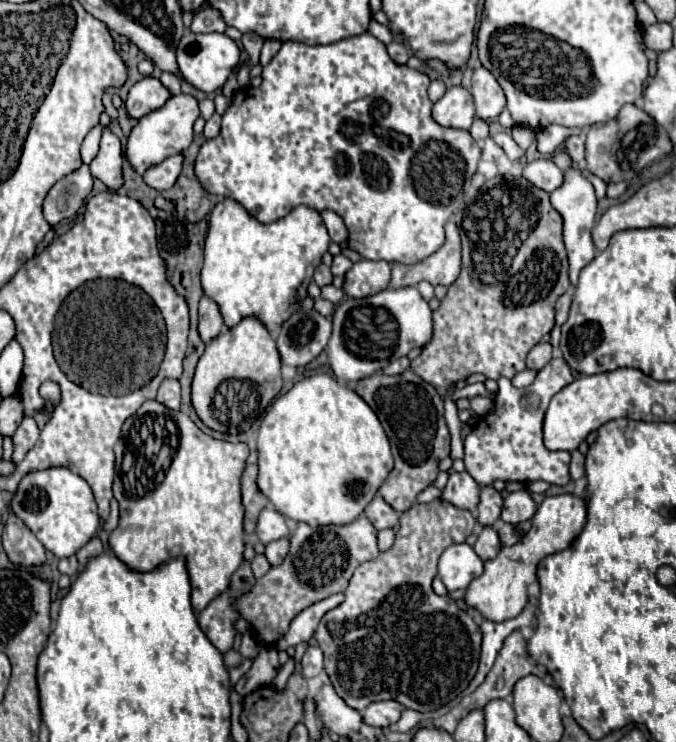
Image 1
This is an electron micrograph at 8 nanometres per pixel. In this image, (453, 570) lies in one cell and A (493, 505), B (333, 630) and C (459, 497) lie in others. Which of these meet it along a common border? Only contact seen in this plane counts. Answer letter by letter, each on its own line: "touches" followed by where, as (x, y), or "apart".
A: apart
B: touches (443, 551)
C: apart

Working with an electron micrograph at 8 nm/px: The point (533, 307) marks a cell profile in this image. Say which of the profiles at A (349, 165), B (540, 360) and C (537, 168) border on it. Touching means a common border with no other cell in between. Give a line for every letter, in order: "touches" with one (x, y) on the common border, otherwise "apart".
A: touches (457, 209)
B: touches (529, 351)
C: touches (535, 185)

